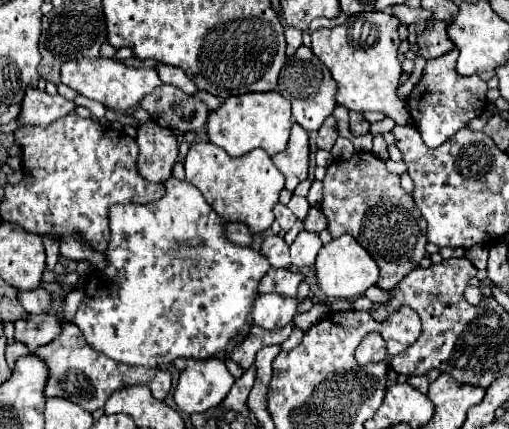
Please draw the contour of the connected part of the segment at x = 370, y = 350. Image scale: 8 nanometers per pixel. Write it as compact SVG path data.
M368 333L360 341L360 345L356 347L354 357L360 365L372 363L372 361L384 361L386 359L386 345L384 345L384 339L380 337L380 333Z

